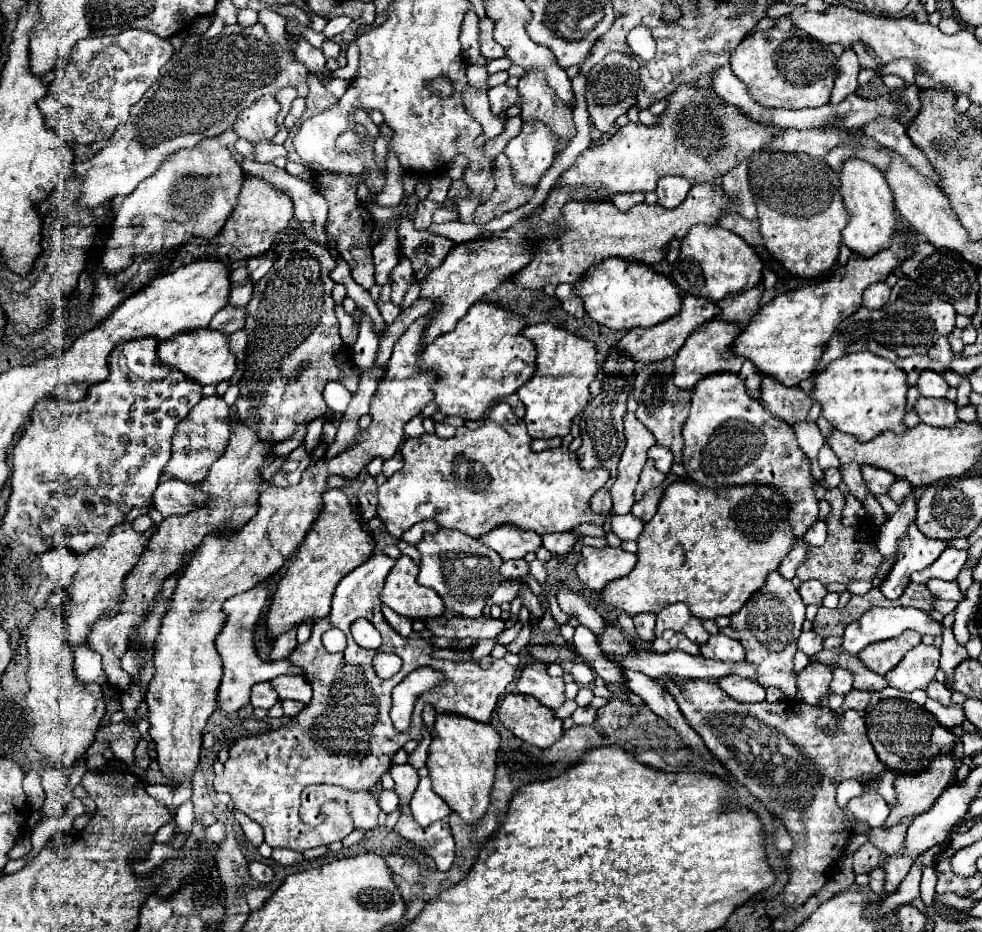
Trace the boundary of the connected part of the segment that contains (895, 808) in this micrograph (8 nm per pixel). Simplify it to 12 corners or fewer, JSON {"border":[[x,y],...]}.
{"border":[[951,753],[921,775],[897,775],[889,819],[929,811],[955,779]]}

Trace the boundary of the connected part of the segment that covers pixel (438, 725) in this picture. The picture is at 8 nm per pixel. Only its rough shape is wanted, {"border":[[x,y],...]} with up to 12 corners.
{"border":[[435,717],[425,767],[465,823],[489,807],[499,735]]}

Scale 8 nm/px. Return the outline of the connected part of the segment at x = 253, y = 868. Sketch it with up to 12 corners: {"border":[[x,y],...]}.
{"border":[[249,863],[249,873],[259,883],[271,883],[273,869],[265,863]]}

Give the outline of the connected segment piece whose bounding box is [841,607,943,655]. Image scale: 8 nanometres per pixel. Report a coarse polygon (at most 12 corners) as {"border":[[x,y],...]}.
{"border":[[873,607],[845,629],[843,649],[857,655],[875,641],[943,635],[921,609]]}

